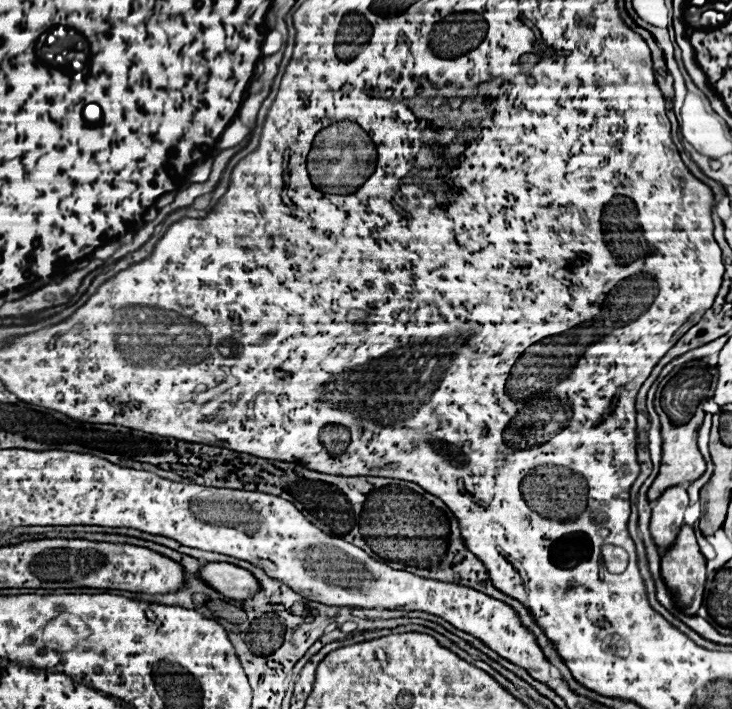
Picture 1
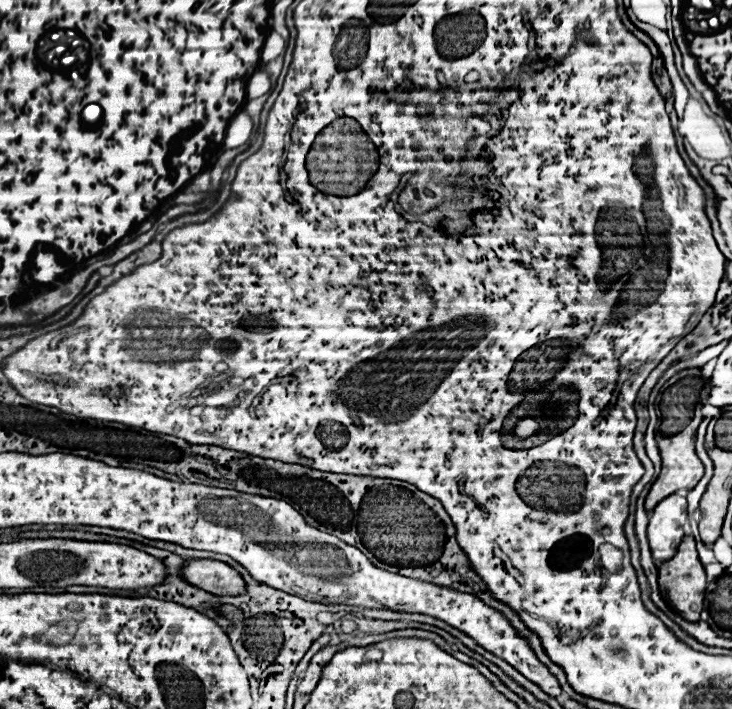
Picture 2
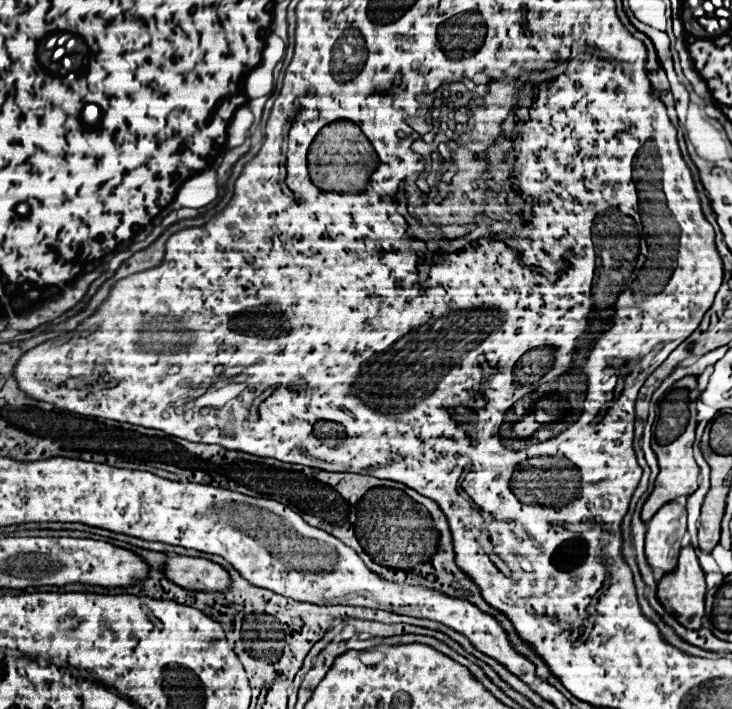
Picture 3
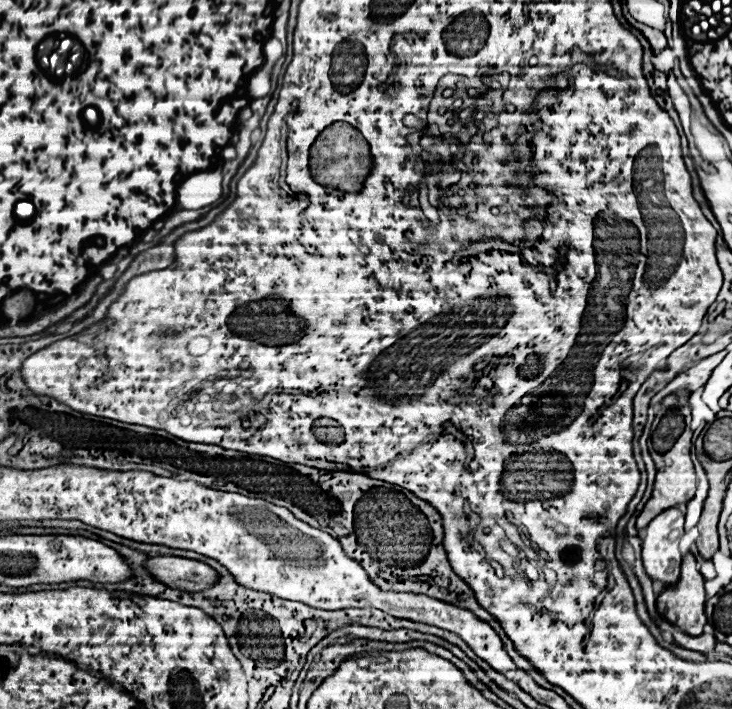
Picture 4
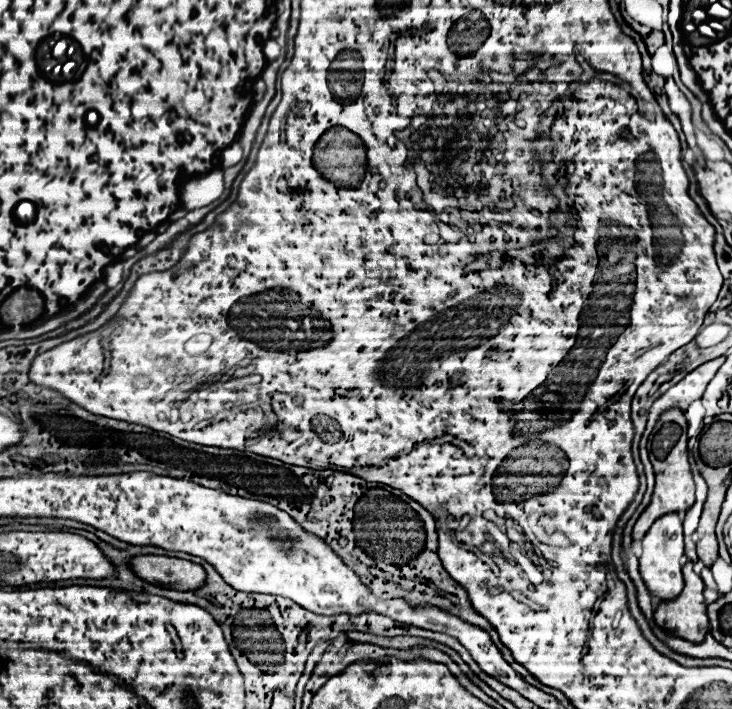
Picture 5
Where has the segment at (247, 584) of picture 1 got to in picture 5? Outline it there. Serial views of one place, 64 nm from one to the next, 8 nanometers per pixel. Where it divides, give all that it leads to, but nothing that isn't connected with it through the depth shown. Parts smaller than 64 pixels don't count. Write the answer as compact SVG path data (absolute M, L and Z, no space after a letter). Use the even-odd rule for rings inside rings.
M136 556L130 560L132 570L150 584L176 590L198 590L206 580L206 570L188 560L168 556Z

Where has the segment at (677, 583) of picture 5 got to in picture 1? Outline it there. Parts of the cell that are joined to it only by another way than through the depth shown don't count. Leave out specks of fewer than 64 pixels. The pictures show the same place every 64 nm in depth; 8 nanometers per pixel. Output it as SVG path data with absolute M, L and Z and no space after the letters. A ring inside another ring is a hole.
M672 486L664 490L658 500L652 502L650 532L660 554L666 552L668 544L672 544L676 536L676 530L680 530L686 506L688 506L688 492L684 486Z

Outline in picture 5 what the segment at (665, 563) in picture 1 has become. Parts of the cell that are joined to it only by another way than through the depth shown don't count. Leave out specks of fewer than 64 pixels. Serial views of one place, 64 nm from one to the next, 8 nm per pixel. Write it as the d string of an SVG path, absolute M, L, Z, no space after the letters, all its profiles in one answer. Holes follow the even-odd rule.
M694 562L682 566L684 588L674 600L664 600L656 606L654 620L660 628L678 634L684 640L700 642L708 632L708 616L704 602L704 582L692 570Z

